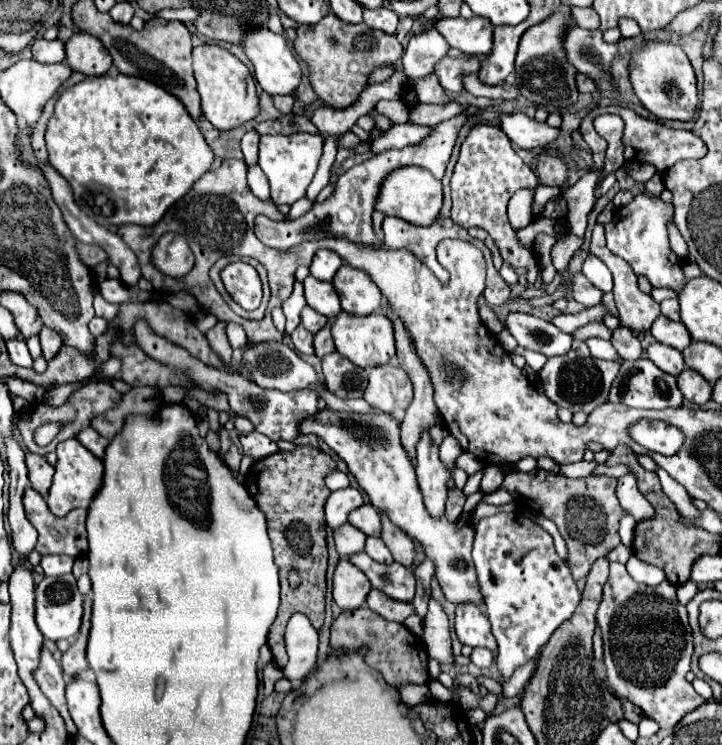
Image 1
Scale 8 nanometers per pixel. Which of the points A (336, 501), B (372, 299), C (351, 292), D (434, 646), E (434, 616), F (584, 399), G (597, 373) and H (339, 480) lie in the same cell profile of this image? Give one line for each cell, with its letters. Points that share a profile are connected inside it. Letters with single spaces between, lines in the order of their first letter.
A
B C
D E
F G
H

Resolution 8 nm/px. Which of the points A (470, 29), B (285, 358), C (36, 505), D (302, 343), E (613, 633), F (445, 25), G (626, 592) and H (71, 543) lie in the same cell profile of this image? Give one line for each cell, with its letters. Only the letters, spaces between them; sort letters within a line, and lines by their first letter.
A F
B
C H
D
E G

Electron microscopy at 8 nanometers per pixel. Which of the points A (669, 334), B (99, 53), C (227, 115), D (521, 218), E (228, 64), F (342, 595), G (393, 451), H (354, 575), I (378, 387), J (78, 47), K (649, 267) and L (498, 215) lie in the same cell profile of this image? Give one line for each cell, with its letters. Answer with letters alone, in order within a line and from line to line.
A
B J
C E
D
F H
G
I
K
L

